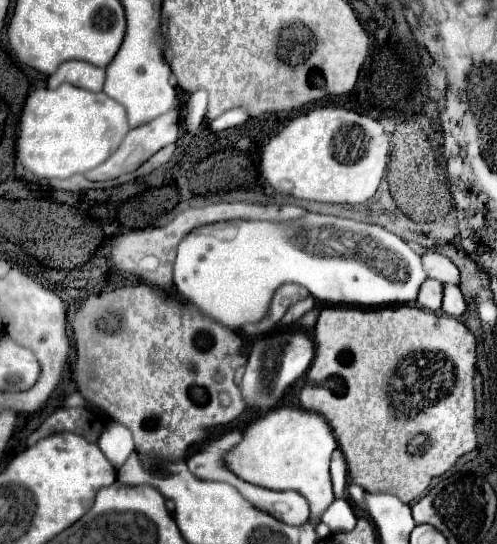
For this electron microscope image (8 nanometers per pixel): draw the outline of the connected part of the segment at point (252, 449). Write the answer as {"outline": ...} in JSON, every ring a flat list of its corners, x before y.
{"outline":[[276,407,244,431,244,441,236,445,232,453,228,453,228,465,232,465,232,471,236,471,238,477,244,477,244,481,252,481,254,485,276,491,292,489,302,493,308,497,310,509,314,511,310,521,318,523,322,513,334,501,328,471,334,449,336,439,328,423,318,413,298,407]]}

